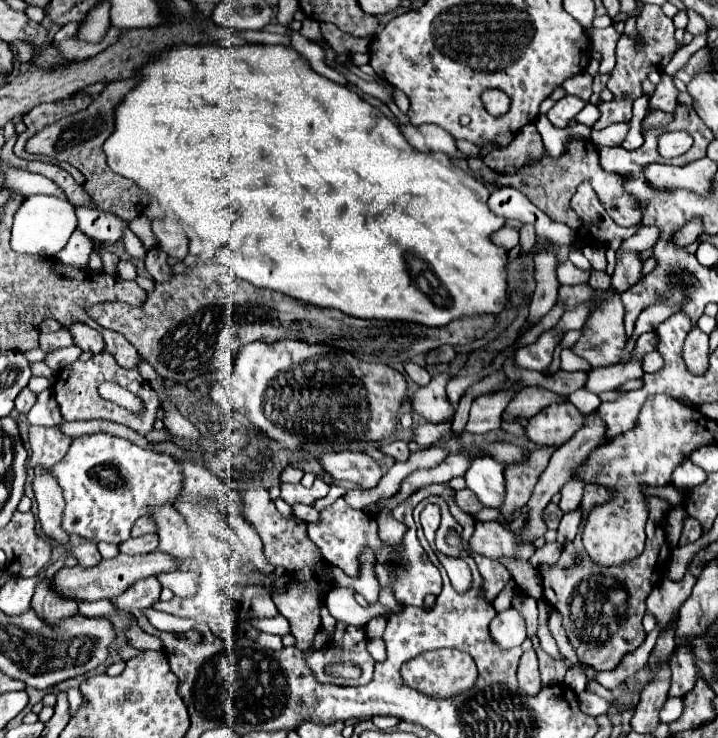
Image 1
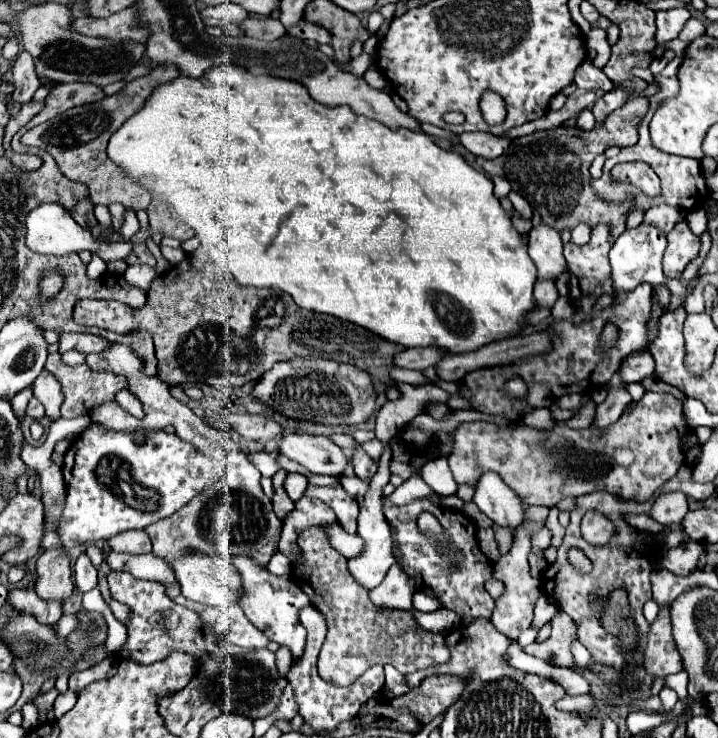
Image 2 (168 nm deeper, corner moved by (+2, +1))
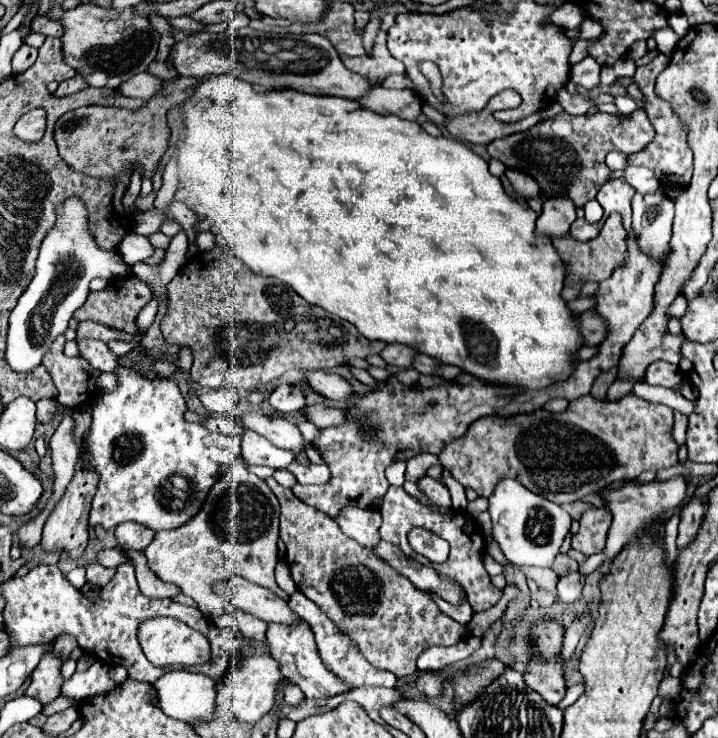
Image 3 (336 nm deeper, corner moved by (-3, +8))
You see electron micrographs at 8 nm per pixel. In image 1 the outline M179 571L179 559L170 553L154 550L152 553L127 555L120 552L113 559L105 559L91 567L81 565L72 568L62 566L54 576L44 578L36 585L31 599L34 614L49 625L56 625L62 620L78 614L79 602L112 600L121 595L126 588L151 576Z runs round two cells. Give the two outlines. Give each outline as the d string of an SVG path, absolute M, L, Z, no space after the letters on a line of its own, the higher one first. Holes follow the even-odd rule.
M154 550L152 553L127 555L120 552L113 559L105 559L91 567L81 565L72 568L62 566L51 576L51 589L60 595L62 599L73 599L77 602L94 602L99 600L112 600L121 595L126 588L134 583L151 576L179 571L179 559L170 553Z
M47 577L36 585L31 599L31 609L43 622L56 625L78 614L79 602L60 598L60 595L51 589L51 578Z

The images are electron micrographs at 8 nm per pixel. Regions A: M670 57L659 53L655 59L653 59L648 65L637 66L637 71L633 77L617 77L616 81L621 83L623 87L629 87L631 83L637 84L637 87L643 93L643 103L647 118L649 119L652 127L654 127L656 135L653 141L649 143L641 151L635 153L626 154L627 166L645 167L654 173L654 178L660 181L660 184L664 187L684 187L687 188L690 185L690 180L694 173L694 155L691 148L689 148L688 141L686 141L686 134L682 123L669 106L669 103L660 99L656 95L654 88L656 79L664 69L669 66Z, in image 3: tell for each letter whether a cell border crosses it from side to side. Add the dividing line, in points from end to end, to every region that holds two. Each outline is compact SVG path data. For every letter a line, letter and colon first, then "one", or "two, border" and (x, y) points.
A: one

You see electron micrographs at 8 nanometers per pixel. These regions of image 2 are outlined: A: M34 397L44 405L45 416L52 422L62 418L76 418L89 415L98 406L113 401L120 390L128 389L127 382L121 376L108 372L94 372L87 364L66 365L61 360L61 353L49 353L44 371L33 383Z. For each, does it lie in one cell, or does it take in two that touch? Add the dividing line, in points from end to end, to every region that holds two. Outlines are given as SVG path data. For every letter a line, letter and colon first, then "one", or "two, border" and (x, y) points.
A: two, border (44, 371), (50, 373), (61, 386), (61, 416)

